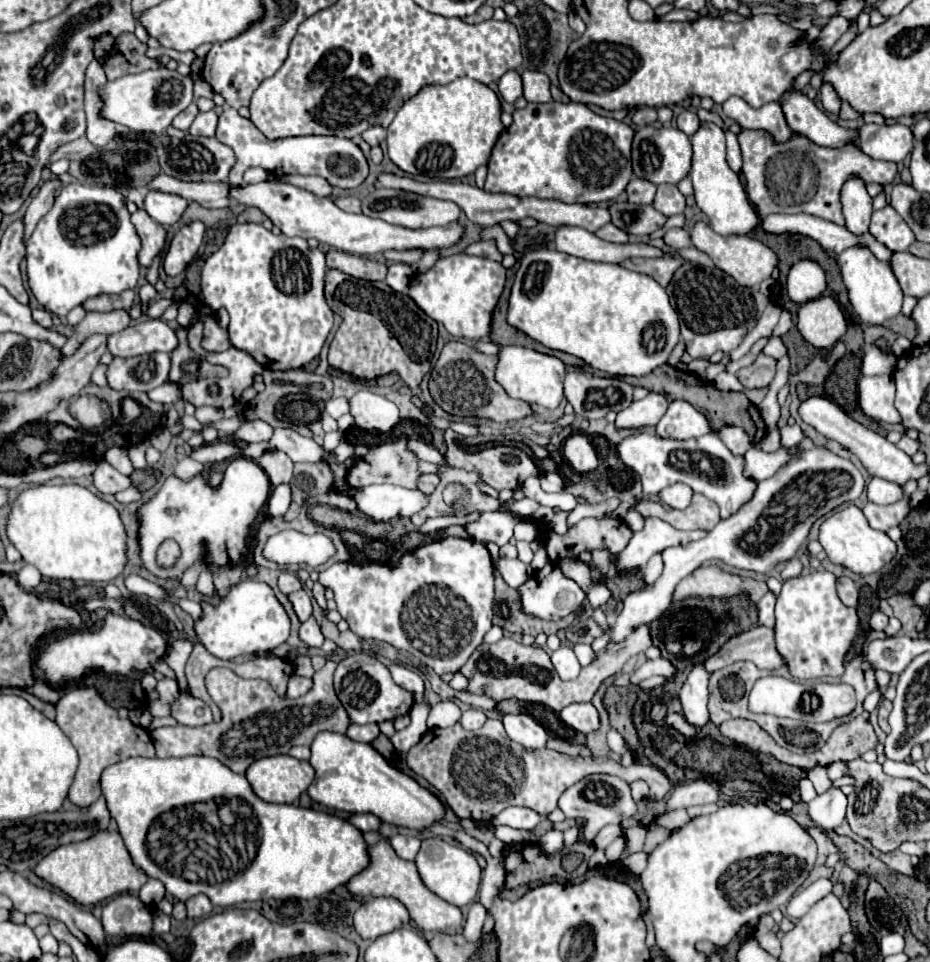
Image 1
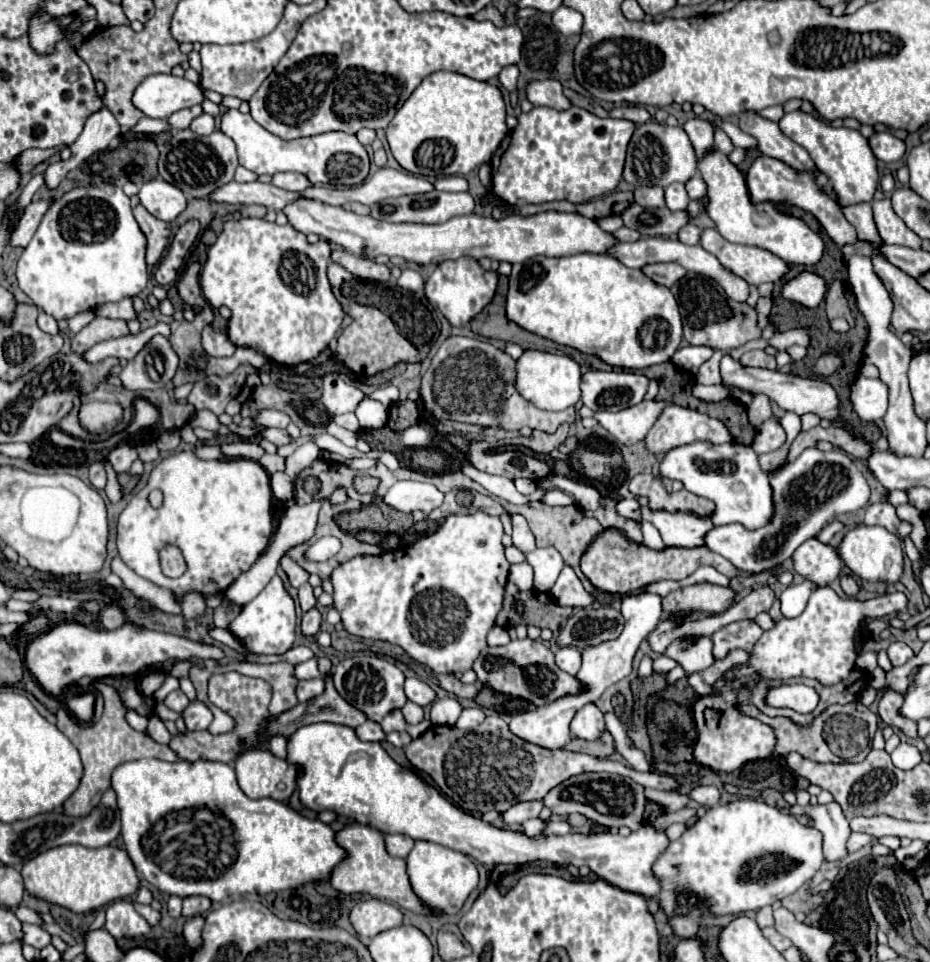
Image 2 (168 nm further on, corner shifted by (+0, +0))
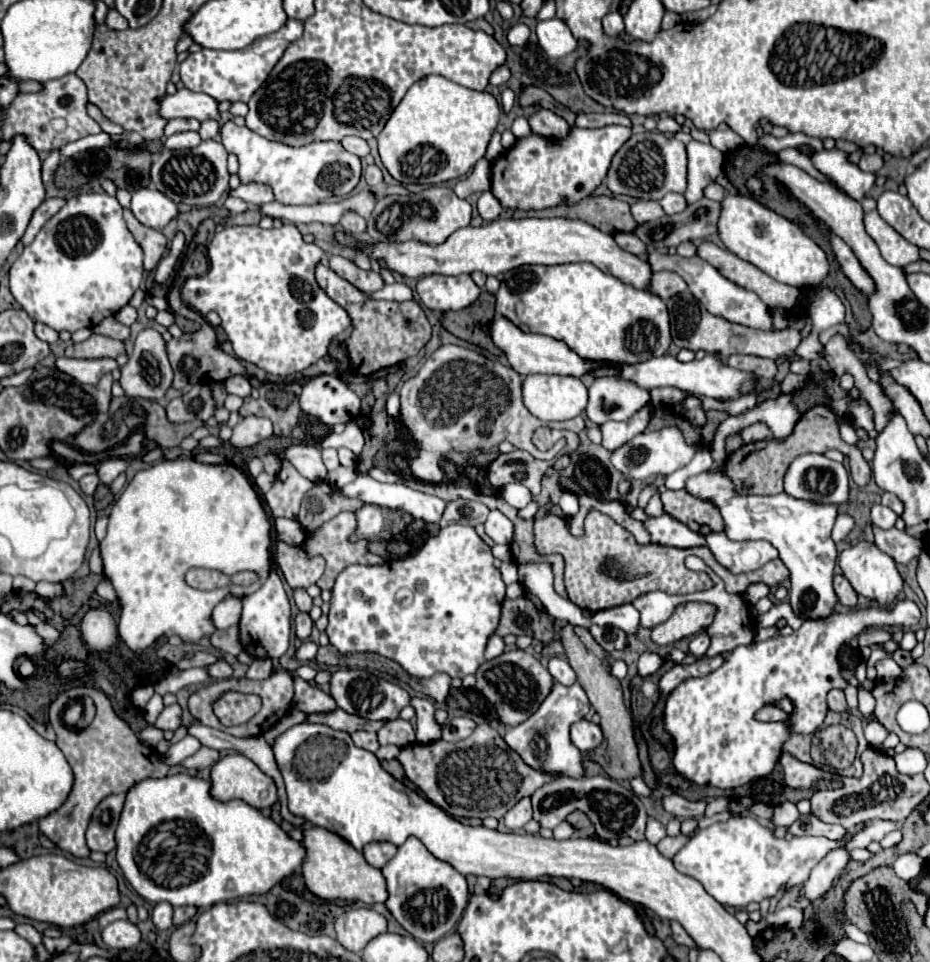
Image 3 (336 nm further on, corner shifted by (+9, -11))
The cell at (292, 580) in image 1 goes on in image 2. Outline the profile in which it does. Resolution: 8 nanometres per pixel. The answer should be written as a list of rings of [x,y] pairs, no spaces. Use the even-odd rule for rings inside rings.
[[[283,556],[283,558],[281,558],[281,566],[283,566],[283,570],[287,572],[287,576],[289,576],[289,580],[291,580],[291,584],[293,584],[295,588],[299,588],[301,584],[305,584],[305,582],[309,580],[309,572],[307,572],[305,568],[301,568],[293,558]]]

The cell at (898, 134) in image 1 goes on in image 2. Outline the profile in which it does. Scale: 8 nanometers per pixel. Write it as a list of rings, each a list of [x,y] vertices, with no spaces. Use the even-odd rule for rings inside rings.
[[[877,132],[875,136],[871,136],[869,146],[873,154],[883,162],[897,162],[905,154],[905,142],[889,132]]]

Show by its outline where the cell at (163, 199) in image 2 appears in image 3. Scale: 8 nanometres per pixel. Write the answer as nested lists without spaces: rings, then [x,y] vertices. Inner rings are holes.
[[[138,189],[132,195],[132,213],[134,217],[144,223],[146,227],[158,229],[162,231],[176,215],[178,215],[178,207],[174,205],[172,199],[168,199],[166,195],[162,195],[156,189]]]

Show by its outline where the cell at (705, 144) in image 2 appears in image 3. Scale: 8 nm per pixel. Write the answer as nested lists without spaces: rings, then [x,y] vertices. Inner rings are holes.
[[[694,139],[686,145],[686,153],[688,153],[688,189],[684,197],[686,203],[692,205],[702,197],[702,189],[718,177],[724,157],[722,151]]]

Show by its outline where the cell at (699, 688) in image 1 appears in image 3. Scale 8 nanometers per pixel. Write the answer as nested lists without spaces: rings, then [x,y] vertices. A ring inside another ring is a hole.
[[[706,633],[696,635],[696,637],[690,639],[690,643],[688,643],[688,655],[696,657],[696,659],[702,659],[702,657],[706,655],[706,651],[708,651],[708,645],[710,645],[710,639],[708,639]]]

